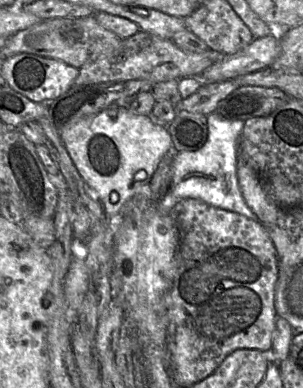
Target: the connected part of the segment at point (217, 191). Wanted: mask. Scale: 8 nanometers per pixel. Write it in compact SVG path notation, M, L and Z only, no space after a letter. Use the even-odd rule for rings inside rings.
M213 112L207 115L207 127L207 140L199 150L179 152L175 156L169 195L177 201L185 198L199 199L211 206L257 220L244 200L237 177L238 142L244 121L227 120Z

